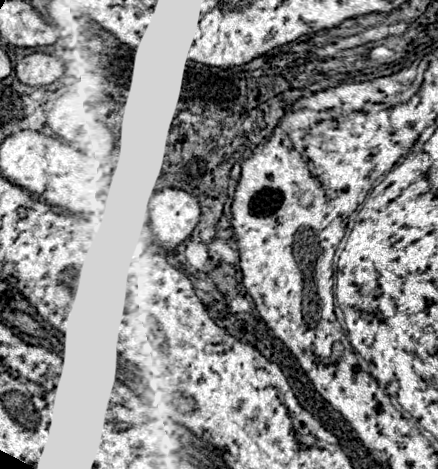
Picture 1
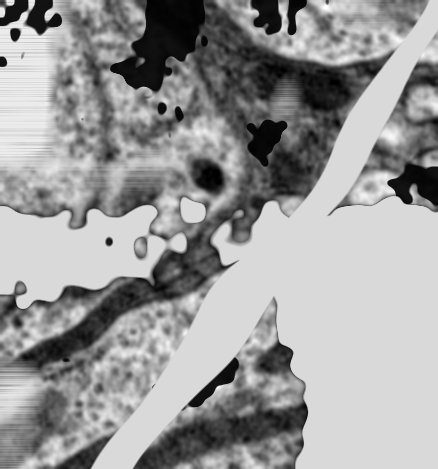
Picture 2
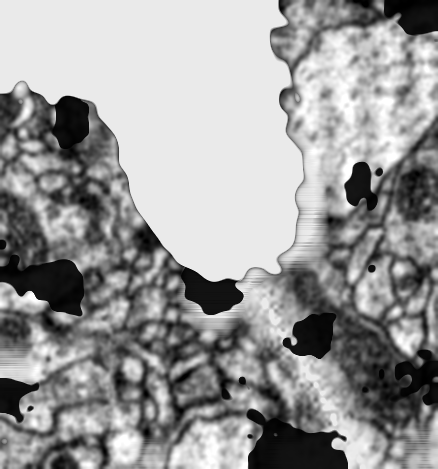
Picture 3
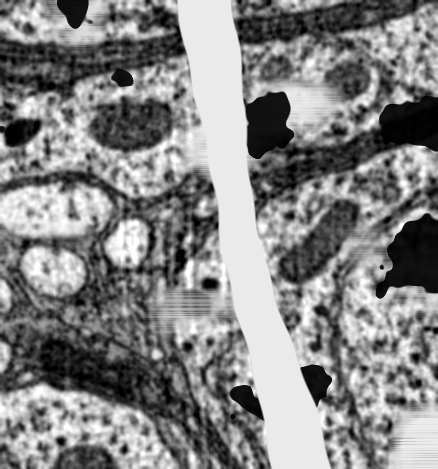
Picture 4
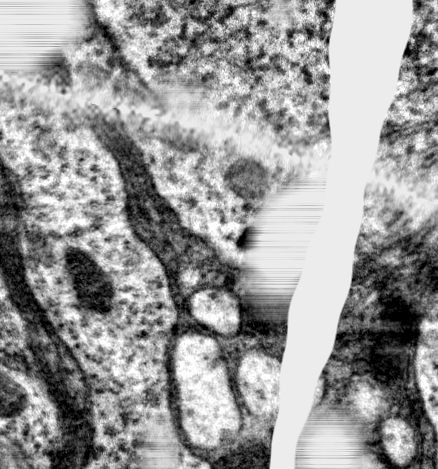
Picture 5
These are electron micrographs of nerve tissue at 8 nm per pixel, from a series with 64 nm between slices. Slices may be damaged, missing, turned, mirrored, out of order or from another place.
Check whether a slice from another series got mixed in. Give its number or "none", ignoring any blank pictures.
3

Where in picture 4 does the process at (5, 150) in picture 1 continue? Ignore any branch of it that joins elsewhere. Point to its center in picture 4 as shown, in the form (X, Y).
(57, 208)

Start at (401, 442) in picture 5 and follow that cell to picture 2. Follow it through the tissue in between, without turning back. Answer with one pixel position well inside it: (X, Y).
(425, 102)

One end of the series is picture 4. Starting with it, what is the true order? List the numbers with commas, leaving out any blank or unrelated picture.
4, 1, 2, 5

